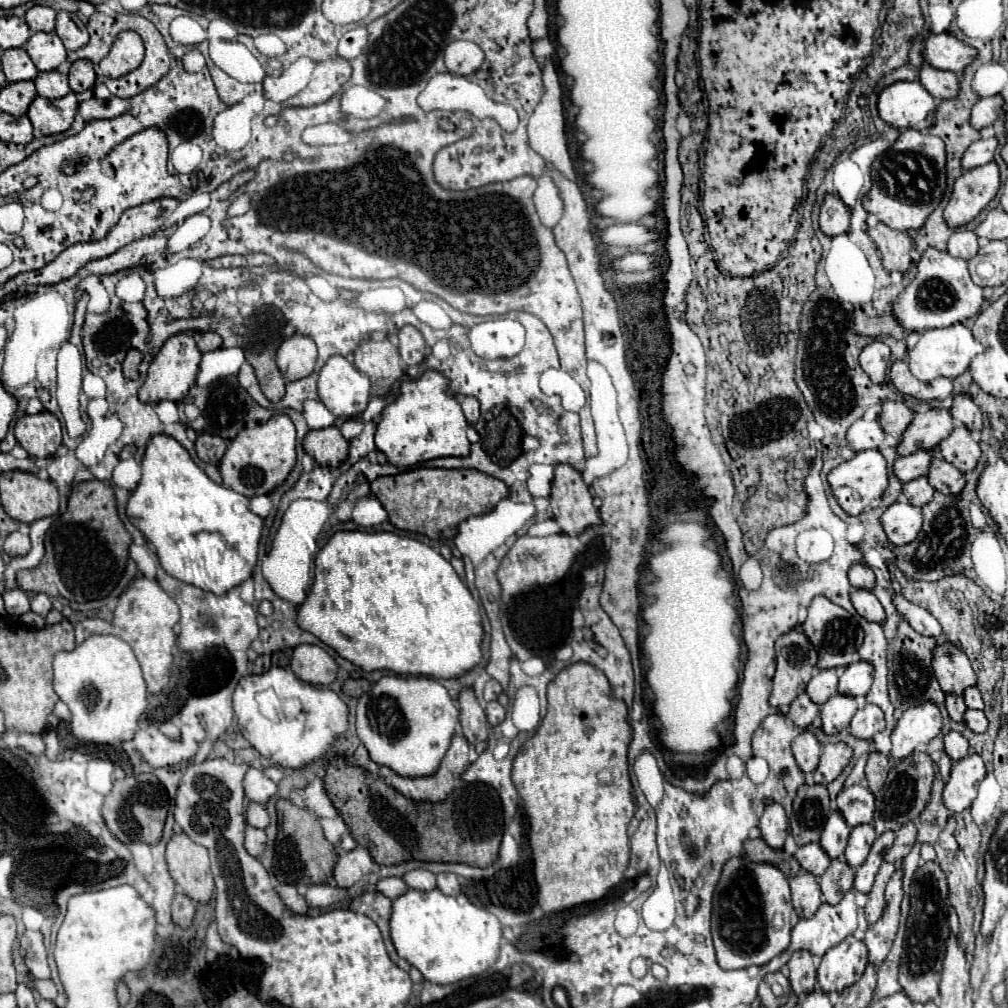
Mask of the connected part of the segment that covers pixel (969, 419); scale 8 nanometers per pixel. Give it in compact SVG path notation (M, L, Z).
M957 394L953 398L953 404L951 404L949 412L951 412L955 422L965 424L971 432L981 432L981 426L983 426L981 410L979 410L979 406L973 402L973 398L969 394Z

